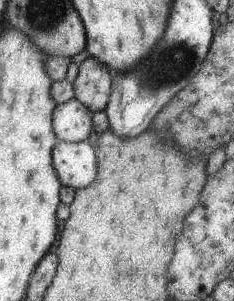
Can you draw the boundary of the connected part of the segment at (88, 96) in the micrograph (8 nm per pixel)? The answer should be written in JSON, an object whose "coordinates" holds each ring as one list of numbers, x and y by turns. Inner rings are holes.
{"coordinates":[[93,57,80,62,78,74,74,78,73,98,78,100,90,113,104,111,111,82,112,72]]}

